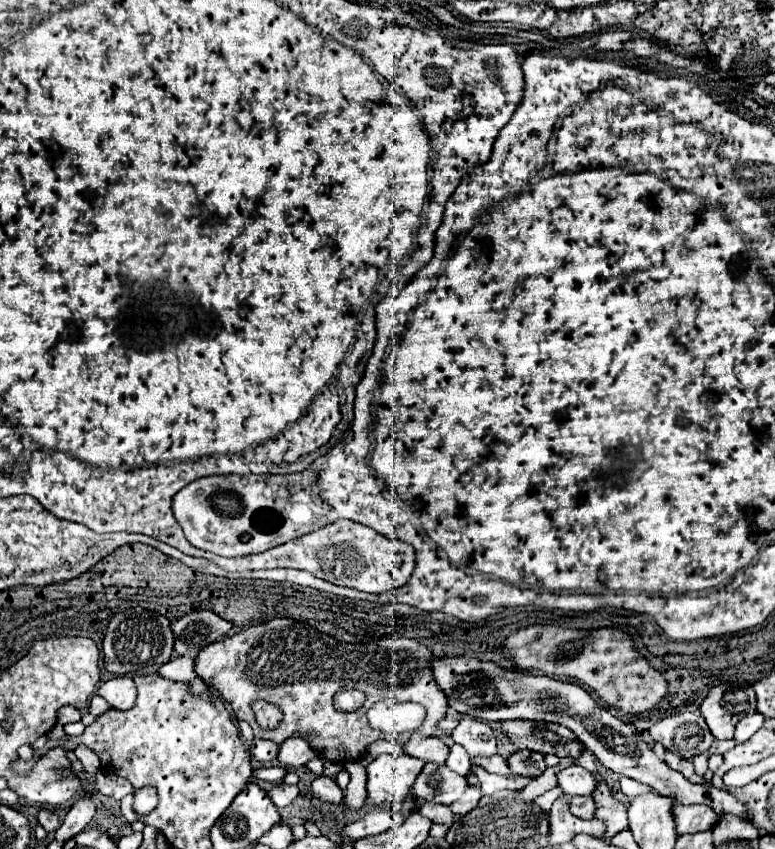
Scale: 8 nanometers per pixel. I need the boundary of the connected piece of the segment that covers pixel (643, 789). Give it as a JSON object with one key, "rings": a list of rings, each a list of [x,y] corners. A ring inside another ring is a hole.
{"rings":[[[622,777],[622,779],[620,779],[620,789],[622,789],[622,793],[632,795],[632,797],[636,797],[636,795],[640,795],[640,793],[648,793],[648,791],[652,791],[650,787],[646,787],[646,785],[638,783],[638,781],[626,779],[626,777]]]}

